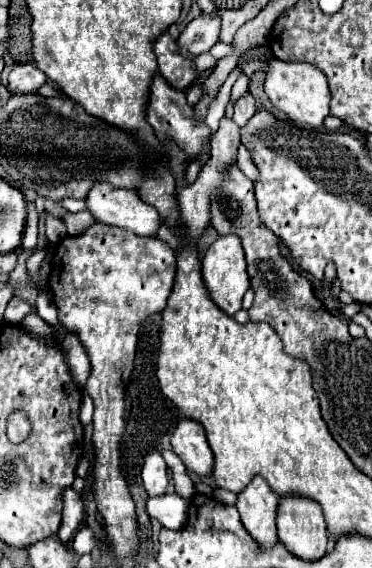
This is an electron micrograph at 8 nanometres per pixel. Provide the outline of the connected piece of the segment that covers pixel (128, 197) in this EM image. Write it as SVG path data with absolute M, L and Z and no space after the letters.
M97 180L91 190L87 192L87 210L91 212L91 216L95 218L95 222L107 224L107 226L117 226L123 230L131 230L137 236L153 236L157 232L157 228L161 226L161 218L157 214L157 210L145 202L141 202L141 198L137 198L137 194L133 190L127 188L117 188L109 182L101 182Z

